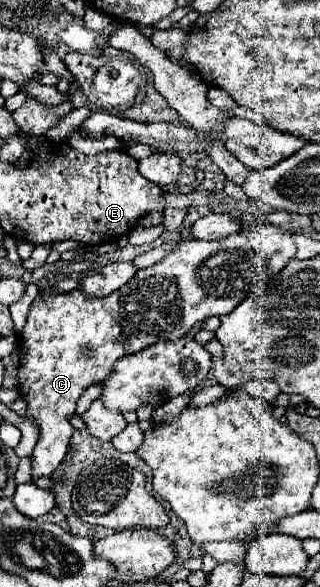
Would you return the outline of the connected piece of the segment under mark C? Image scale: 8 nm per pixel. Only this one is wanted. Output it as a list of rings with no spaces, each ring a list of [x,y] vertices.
[[[256,226],[242,228],[236,234],[230,234],[220,240],[180,240],[172,252],[166,254],[160,262],[142,268],[136,276],[124,284],[120,290],[112,292],[104,298],[88,298],[82,290],[70,290],[52,294],[50,290],[40,290],[34,298],[28,320],[24,328],[16,334],[18,346],[24,352],[18,366],[18,392],[26,402],[26,418],[30,418],[38,430],[38,442],[32,454],[32,476],[50,476],[58,464],[64,460],[70,436],[74,434],[74,426],[70,424],[70,416],[76,412],[76,402],[82,392],[108,378],[114,370],[114,364],[128,354],[140,352],[160,340],[178,340],[186,336],[186,332],[196,324],[204,322],[210,316],[230,314],[244,298],[250,284],[270,280],[284,262],[296,256],[296,244],[288,232],[278,226]]]

